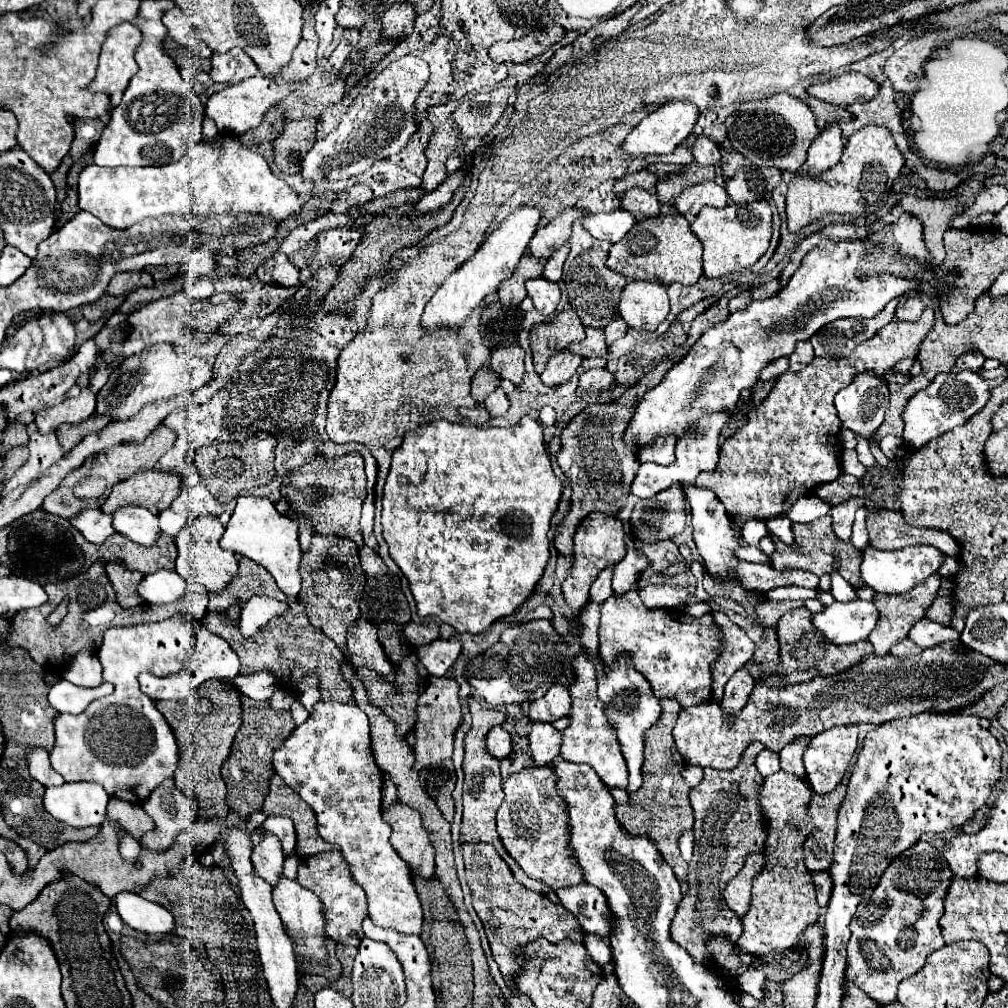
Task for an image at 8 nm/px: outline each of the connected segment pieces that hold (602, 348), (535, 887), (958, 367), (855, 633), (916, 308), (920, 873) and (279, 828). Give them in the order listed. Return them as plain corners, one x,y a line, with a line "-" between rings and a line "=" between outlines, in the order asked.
587,328
585,330
587,338
579,344
571,344
567,350
579,354
581,358
601,358
607,354
607,344
605,344
605,332
599,328
=
469,696
467,698
467,706
469,706
469,712
471,712
471,730
467,732
465,736
465,760
463,760
463,772
465,772
465,784
463,784
463,822
461,822
461,842
489,842
495,846
497,854
507,862
507,866
511,868
515,880
519,884
523,884
525,888
533,890
533,892
539,892
539,894
551,894
553,890
549,886
543,886
543,882
539,880
533,880
529,878
521,866
509,856
509,852
505,850
505,846
501,844
501,838
495,830
495,812
497,808
501,806
503,802
503,790
501,790
501,774
499,774
499,762
489,756
485,752
485,734
493,728
493,726
499,726
505,722
505,714
499,712
499,710
493,710
493,708
485,708
485,706
479,706
479,702
=
979,350
975,352
965,352
957,358
957,364
953,368
953,372
961,372
961,370
971,370
971,372
979,372
983,368
985,356
979,354
=
833,602
821,614
813,616
813,624
835,644
853,644
867,640
879,620
879,610
873,602
=
911,296
901,306
897,306
895,320
899,320
899,322
917,322
921,318
921,312
923,312
921,298
919,296
=
917,842
895,858
883,872
873,896
859,904
851,920
847,980
855,982
879,1004
895,1002
899,982
919,972
925,958
945,944
939,918
943,916
943,900
953,876
951,868
943,862
943,854
929,842
=
269,816
259,830
255,830
251,834
251,844
259,842
259,838
263,838
263,834
273,834
279,838
281,846
283,846
283,854
291,854
295,850
295,826
291,822
291,818
283,818
283,816

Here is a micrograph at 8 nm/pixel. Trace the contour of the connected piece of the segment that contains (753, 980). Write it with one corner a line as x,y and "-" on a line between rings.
750,967
738,978
738,988
741,992
746,992
756,1000
763,996
761,986
765,983
765,974
755,968

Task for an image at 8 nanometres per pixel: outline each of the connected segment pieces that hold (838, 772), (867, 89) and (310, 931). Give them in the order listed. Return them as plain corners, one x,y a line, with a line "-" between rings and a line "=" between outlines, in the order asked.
839,726
817,734
805,752
805,770
817,792
829,792
843,780
843,774
857,750
857,726
=
849,72
821,84
811,84
807,94
829,104
849,106
875,98
875,94
879,94
879,84
861,72
=
281,876
277,886
273,888
273,904
275,904
275,910
281,916
285,932
289,934
289,938
293,942
295,956
303,958
303,960
307,960
311,964
327,964
329,952
327,952
323,902
311,890
299,886
297,880
289,880
287,876

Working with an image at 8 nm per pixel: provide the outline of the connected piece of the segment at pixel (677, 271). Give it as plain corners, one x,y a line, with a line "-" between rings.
667,214
637,222
627,236
615,242
609,250
607,268
623,274
627,280
645,280
661,286
673,282
695,284
703,274
701,268
701,242
689,230
689,222
681,214

